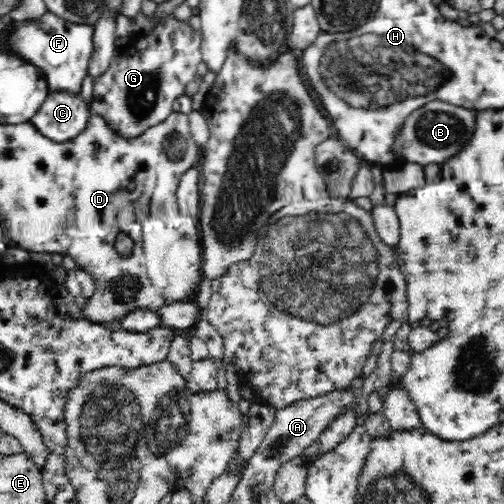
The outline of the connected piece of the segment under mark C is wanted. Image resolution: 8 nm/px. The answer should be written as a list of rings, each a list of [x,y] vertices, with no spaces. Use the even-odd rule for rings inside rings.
[[[55,89],[49,90],[46,100],[42,103],[40,110],[30,119],[30,122],[49,140],[64,143],[74,140],[76,136],[84,133],[91,116],[90,101],[85,100],[80,91],[70,92],[69,89]]]

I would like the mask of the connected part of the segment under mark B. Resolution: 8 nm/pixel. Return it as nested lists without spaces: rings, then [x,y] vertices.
[[[431,100],[424,106],[417,108],[401,128],[396,140],[396,151],[407,162],[416,162],[422,166],[446,164],[455,154],[462,152],[466,144],[474,136],[477,113],[472,109],[454,106],[443,100]]]

